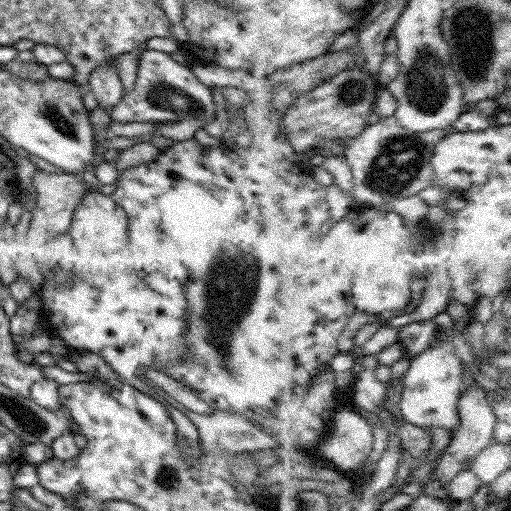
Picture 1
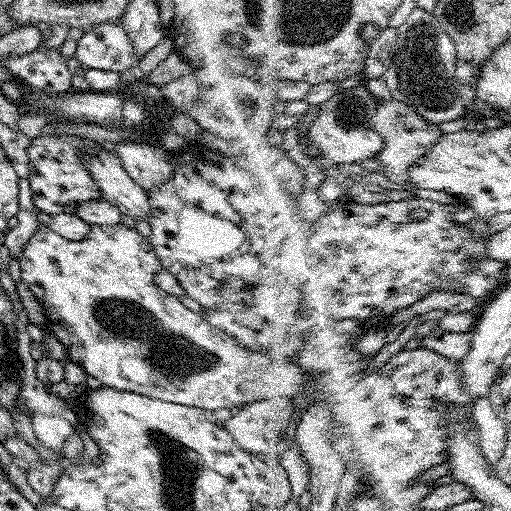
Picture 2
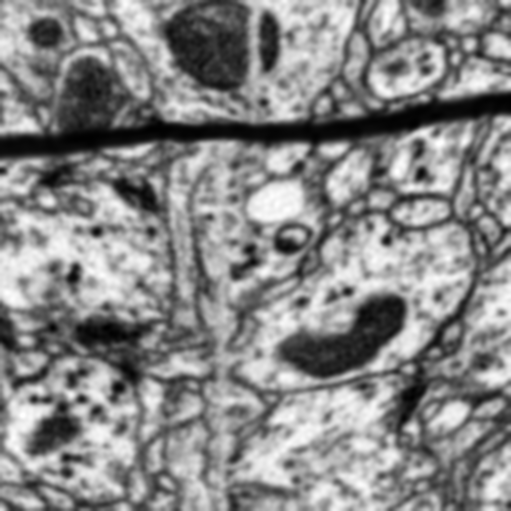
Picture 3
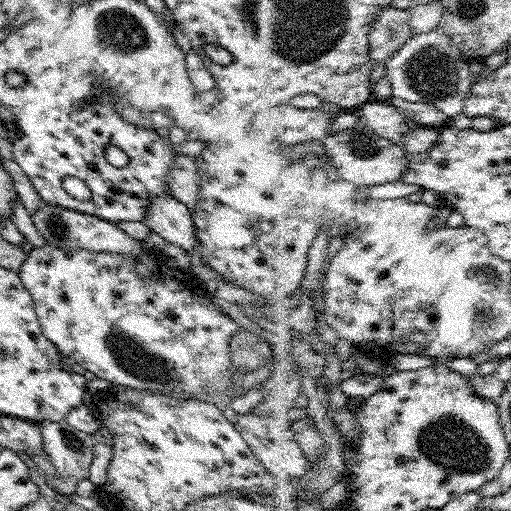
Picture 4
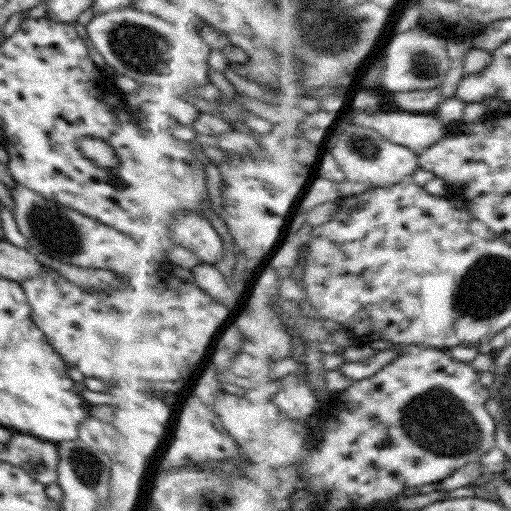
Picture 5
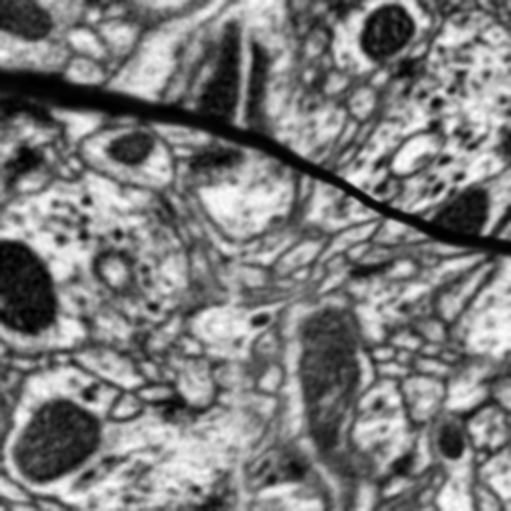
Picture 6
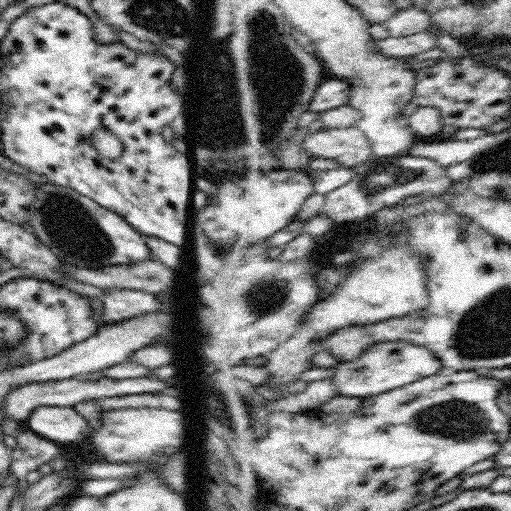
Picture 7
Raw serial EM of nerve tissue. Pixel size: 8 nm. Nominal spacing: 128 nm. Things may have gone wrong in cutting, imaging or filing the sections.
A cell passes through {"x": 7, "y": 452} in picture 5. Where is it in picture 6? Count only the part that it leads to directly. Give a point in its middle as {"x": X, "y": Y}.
{"x": 487, "y": 429}

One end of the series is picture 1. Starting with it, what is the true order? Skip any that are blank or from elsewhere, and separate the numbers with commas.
1, 2, 3, 4, 5, 6, 7

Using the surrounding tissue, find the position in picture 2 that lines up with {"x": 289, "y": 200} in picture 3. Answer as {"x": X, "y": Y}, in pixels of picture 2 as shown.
{"x": 203, "y": 238}

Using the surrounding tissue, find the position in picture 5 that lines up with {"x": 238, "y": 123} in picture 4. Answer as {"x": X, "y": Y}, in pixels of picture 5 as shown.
{"x": 263, "y": 123}

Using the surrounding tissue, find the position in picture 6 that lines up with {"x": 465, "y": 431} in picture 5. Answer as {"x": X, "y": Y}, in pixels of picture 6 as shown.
{"x": 37, "y": 455}

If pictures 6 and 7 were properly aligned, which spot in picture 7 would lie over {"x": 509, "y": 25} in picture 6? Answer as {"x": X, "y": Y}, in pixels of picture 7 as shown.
{"x": 10, "y": 19}

